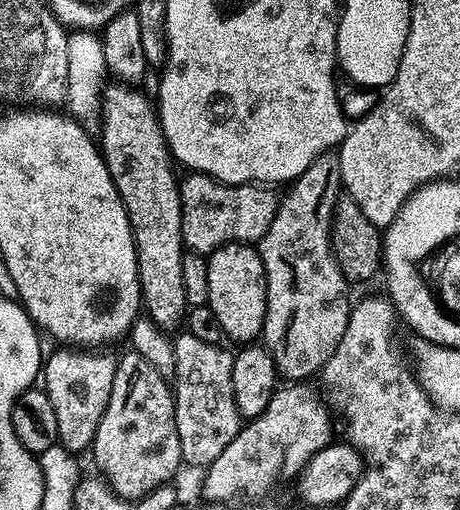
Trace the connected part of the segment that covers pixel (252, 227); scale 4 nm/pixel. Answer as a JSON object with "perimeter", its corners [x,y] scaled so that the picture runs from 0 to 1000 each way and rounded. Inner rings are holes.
{"perimeter":[[[417,337],[407,343],[409,351],[391,357],[391,398],[396,400],[396,463],[400,480],[420,498],[454,500],[461,492],[487,482],[493,475],[526,475],[557,478],[598,427],[604,402],[604,380],[598,371],[574,361],[533,361],[528,365],[502,365],[478,357],[459,341]]]}

